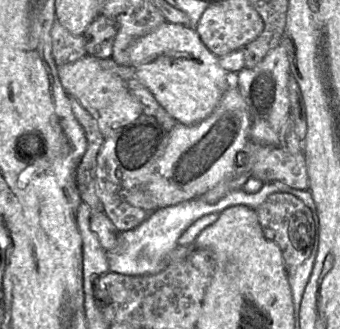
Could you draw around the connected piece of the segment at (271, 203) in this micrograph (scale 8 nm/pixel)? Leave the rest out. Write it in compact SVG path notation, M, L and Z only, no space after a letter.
M273 193L255 211L264 236L281 249L287 272L302 264L313 249L315 234L308 246L295 248L289 233L302 219L310 225L307 219L307 215L312 214L310 208L290 193Z

